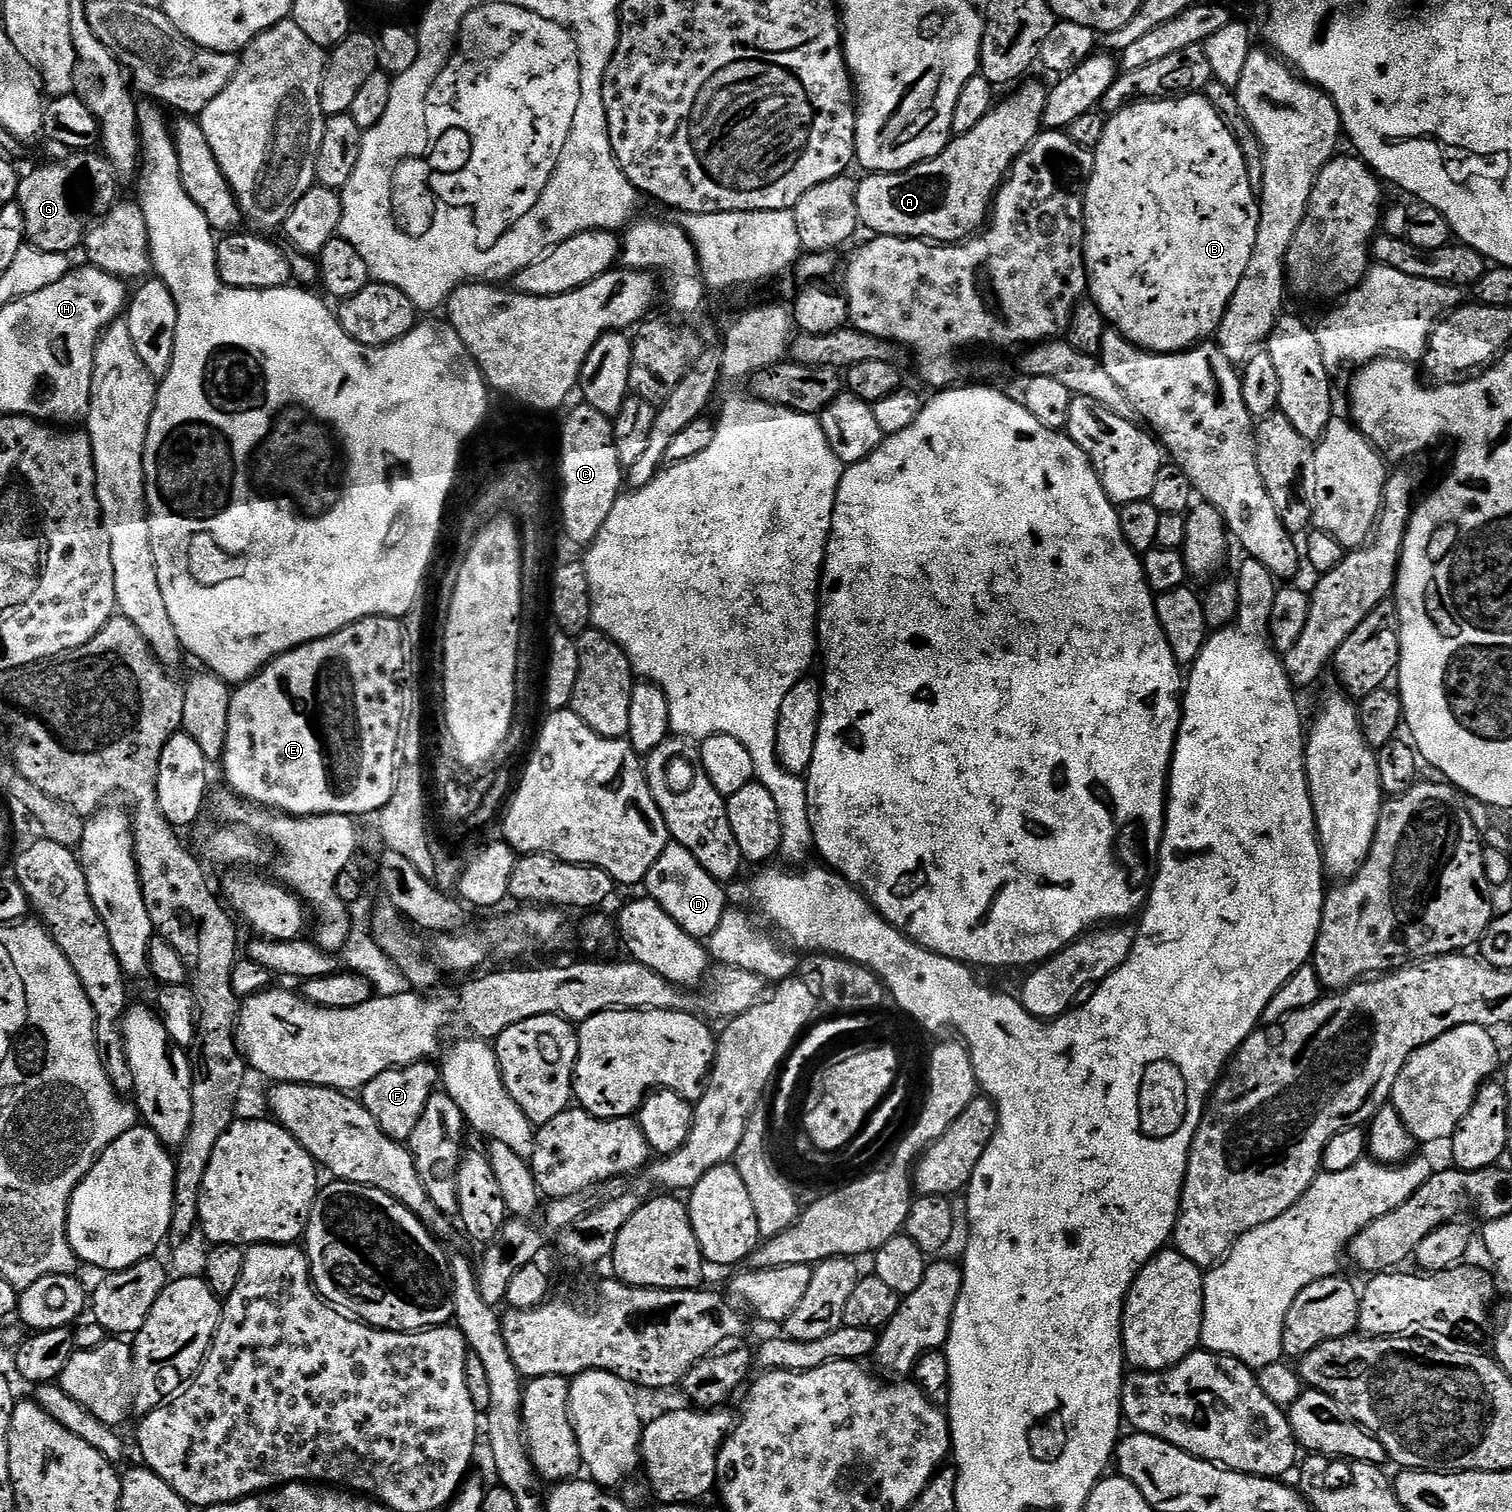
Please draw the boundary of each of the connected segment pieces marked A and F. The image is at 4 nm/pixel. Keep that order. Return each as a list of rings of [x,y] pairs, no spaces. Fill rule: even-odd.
[[[1024,82],[1019,85],[1020,92],[1016,92],[1013,96],[1008,97],[1002,104],[997,103],[991,112],[986,114],[986,118],[982,118],[982,122],[978,122],[978,126],[974,126],[974,130],[970,130],[970,134],[962,134],[961,136],[952,136],[948,144],[940,152],[940,155],[932,160],[924,160],[921,164],[916,164],[912,168],[907,168],[905,172],[878,172],[875,174],[865,175],[865,180],[862,179],[856,186],[856,205],[858,206],[858,218],[863,227],[868,227],[869,233],[876,236],[903,236],[910,240],[927,240],[938,244],[958,244],[981,231],[985,227],[986,221],[990,215],[992,202],[996,198],[996,192],[1008,177],[1008,171],[1012,168],[1012,164],[1031,145],[1036,141],[1036,137],[1040,135],[1044,128],[1044,111],[1046,110],[1046,100],[1048,98],[1049,89],[1043,88],[1040,84],[1028,84]]]
[[[421,1062],[407,1068],[394,1068],[383,1072],[363,1088],[358,1099],[391,1140],[406,1142],[410,1134],[414,1134],[418,1118],[422,1118],[422,1110],[426,1110],[426,1102],[430,1102],[437,1088],[437,1065],[432,1062]]]

